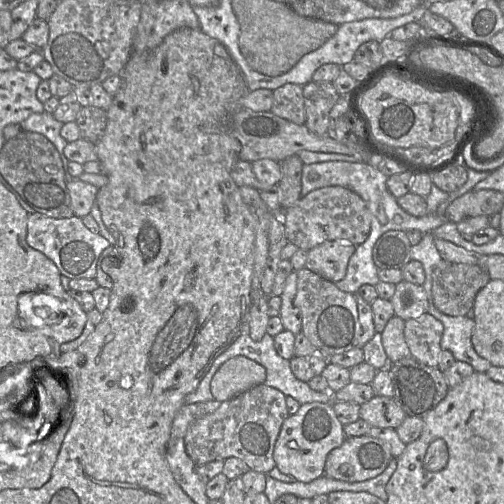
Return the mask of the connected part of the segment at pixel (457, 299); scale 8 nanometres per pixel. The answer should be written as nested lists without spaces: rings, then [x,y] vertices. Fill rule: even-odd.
[[[443,260],[432,274],[432,297],[435,307],[448,316],[466,316],[474,306],[477,293],[491,280],[488,269],[476,264],[452,263]]]

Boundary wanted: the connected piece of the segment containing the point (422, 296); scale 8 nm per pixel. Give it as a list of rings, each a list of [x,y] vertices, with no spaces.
[[[405,280],[395,285],[391,298],[394,314],[404,321],[415,319],[428,311],[427,295],[423,285]]]

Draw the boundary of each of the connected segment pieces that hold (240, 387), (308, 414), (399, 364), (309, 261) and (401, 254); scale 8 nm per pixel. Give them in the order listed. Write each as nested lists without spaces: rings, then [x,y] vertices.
[[[236,356],[216,371],[210,382],[213,398],[224,402],[263,384],[266,379],[266,370],[259,363],[245,356]]]
[[[331,403],[301,404],[298,411],[289,415],[282,423],[273,452],[275,466],[280,472],[294,477],[299,482],[311,482],[324,475],[329,452],[341,446],[346,439],[343,427]]]
[[[413,356],[388,363],[393,399],[407,416],[424,418],[447,395],[449,385],[438,367],[427,366]]]
[[[343,241],[324,242],[307,252],[305,268],[334,283],[342,280],[356,246]]]
[[[390,230],[376,241],[372,258],[379,269],[402,269],[410,260],[411,244],[407,233]]]

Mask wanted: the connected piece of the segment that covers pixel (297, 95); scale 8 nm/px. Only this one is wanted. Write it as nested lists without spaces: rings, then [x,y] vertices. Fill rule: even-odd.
[[[287,83],[273,90],[273,104],[270,111],[297,125],[304,125],[306,114],[302,86]]]

